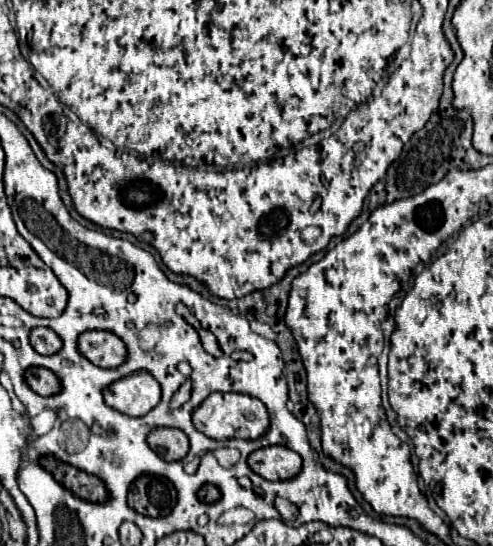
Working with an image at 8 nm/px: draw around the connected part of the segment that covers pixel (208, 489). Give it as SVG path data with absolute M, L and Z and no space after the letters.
M205 484L200 491L198 491L198 497L203 503L213 503L220 497L220 491L212 484Z

